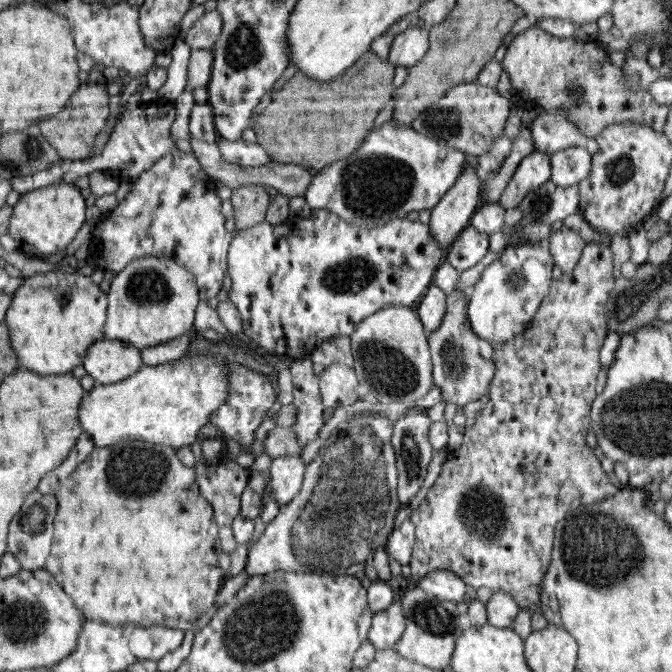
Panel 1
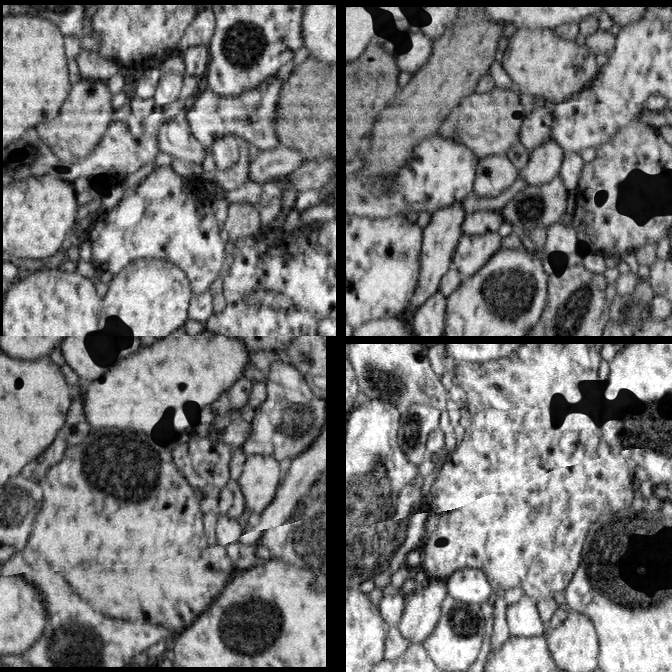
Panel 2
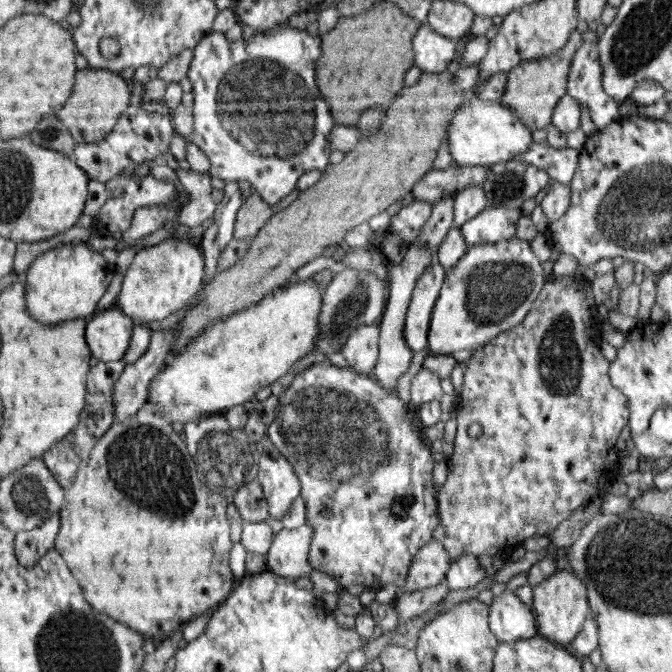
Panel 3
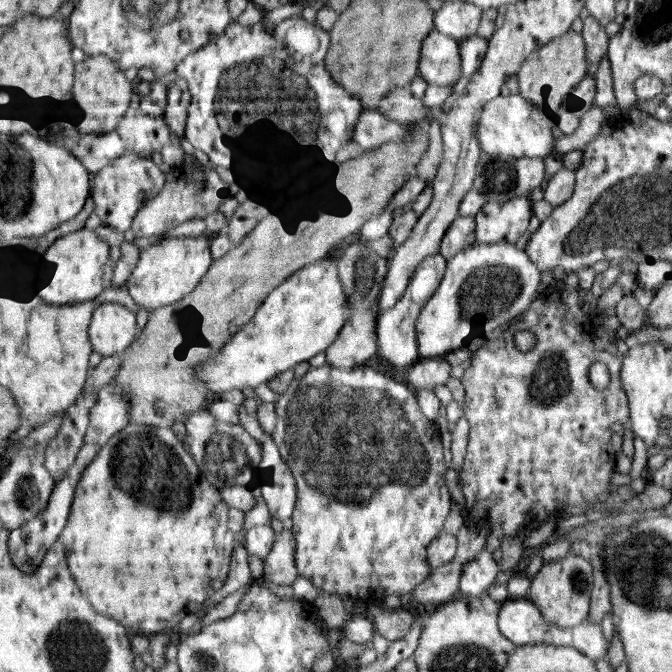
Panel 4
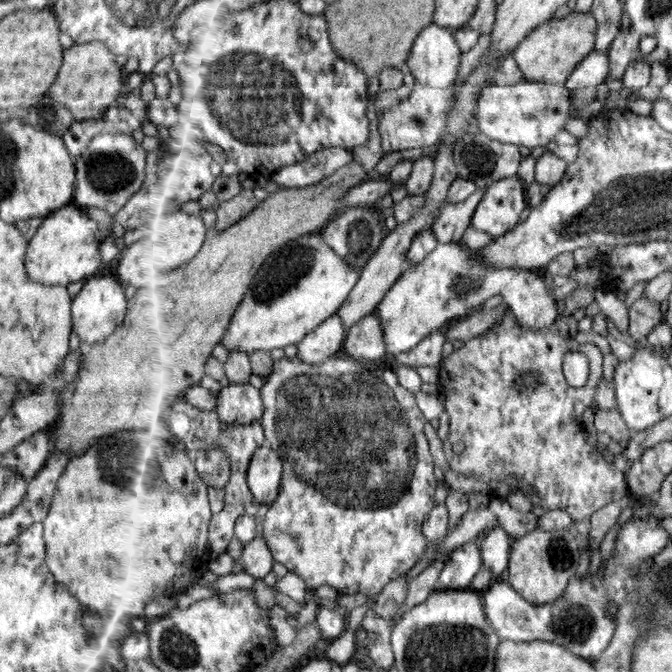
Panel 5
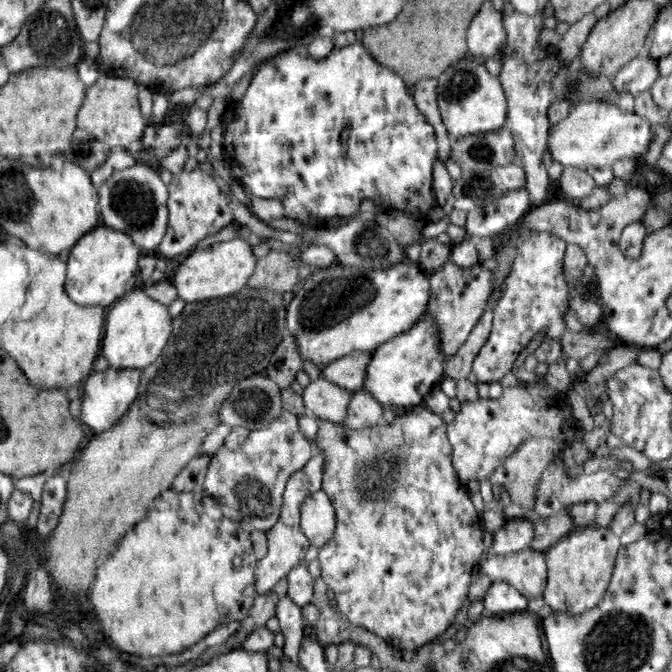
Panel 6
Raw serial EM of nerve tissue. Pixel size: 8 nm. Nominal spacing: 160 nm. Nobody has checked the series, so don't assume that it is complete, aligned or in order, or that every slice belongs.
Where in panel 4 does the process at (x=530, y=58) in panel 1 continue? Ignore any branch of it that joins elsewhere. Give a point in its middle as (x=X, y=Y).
(x=541, y=18)

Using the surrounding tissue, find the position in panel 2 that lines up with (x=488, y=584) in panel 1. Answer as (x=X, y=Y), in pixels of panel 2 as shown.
(x=508, y=589)

